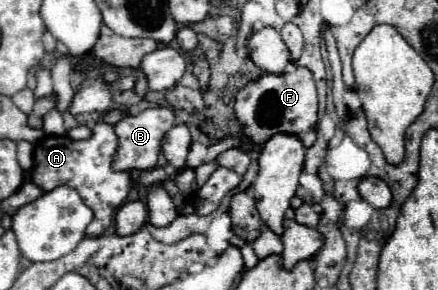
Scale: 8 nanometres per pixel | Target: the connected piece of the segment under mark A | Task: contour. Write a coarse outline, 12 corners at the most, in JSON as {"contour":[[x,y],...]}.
{"contour":[[97,122],[87,140],[47,136],[31,180],[67,184],[91,206],[87,238],[101,236],[131,190],[113,170],[119,138]]}

